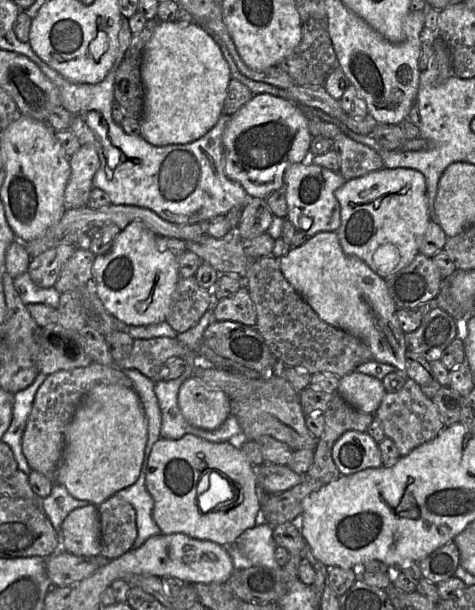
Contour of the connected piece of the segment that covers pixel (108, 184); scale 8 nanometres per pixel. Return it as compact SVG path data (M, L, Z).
M122 16L117 57L105 79L96 84L73 83L65 79L52 67L47 68L37 59L40 69L57 86L62 107L72 114L69 130L77 136L81 145L91 144L97 151L100 167L93 177L93 187L105 191L112 205L132 205L147 208L162 219L176 224L200 223L219 215L226 215L235 206L245 205L250 199L249 195L239 183L230 180L224 172L222 137L230 120L229 115L222 114L216 124L204 136L193 142L166 146L154 146L141 135L129 135L124 132L120 124L113 120L112 105L115 102L115 76L131 39L132 32L129 19Z

